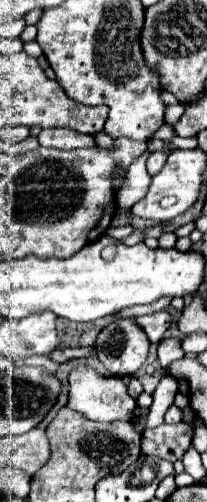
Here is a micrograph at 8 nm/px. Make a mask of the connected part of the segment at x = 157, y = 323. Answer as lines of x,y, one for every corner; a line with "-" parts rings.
166,310
162,312
156,312
156,314
150,314
150,316
138,316
136,322
138,326
146,332
148,340
158,344
162,338
164,338
164,332
170,328
170,314

